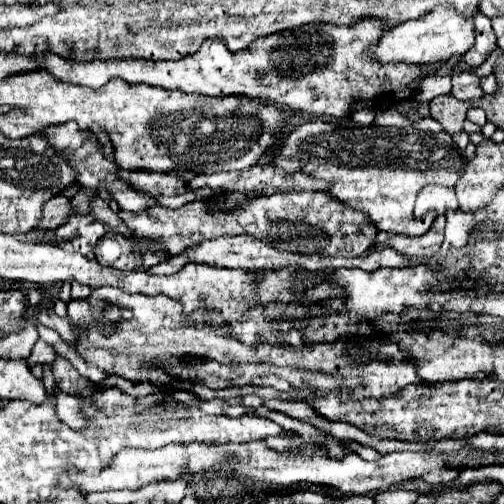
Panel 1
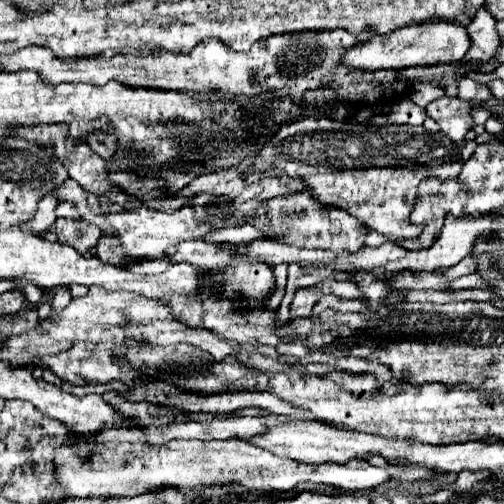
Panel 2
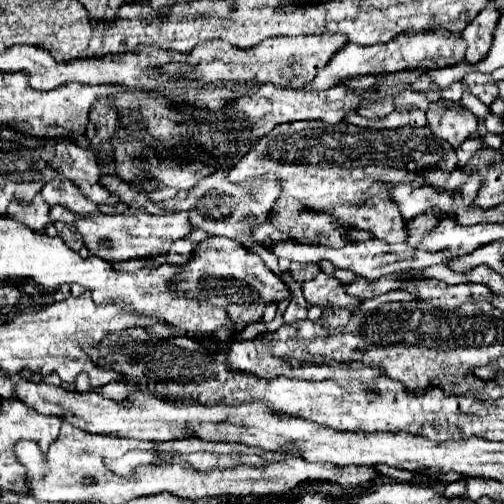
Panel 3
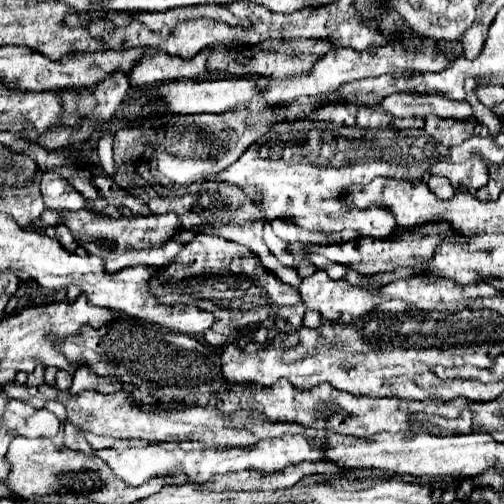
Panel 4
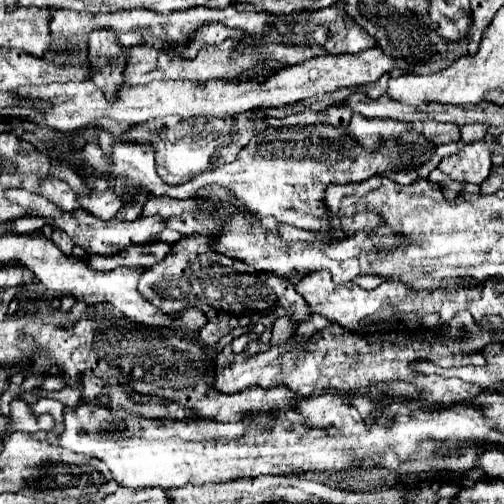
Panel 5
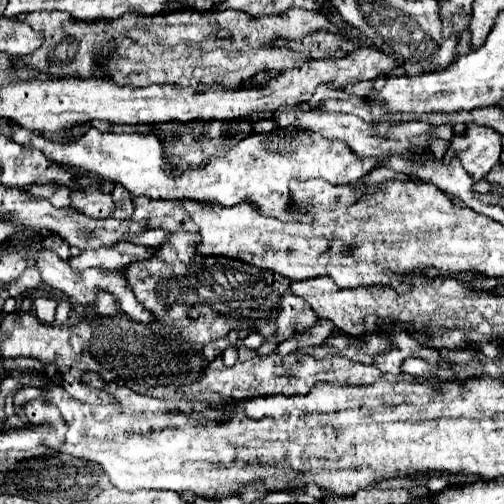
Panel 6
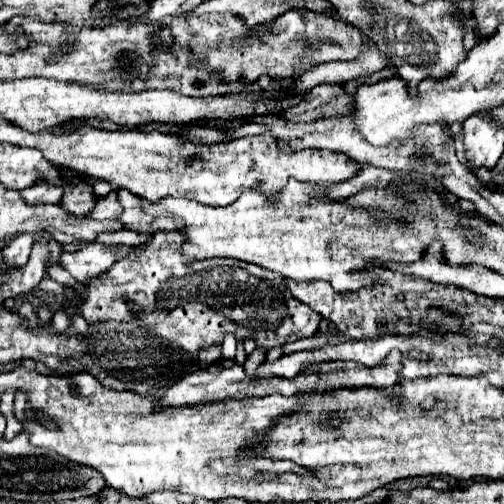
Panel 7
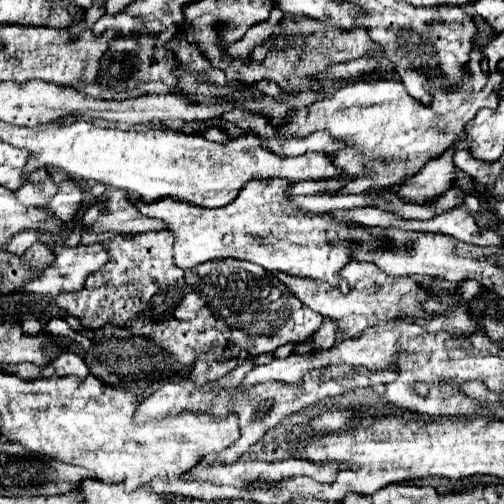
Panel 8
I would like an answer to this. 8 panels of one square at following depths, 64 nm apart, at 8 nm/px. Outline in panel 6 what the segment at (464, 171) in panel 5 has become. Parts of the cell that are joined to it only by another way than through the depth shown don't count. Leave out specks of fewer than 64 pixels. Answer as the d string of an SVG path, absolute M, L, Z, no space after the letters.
M476 122L466 124L466 136L460 140L460 136L454 136L450 140L450 154L444 156L444 162L448 164L452 156L458 156L466 172L480 180L484 178L498 162L502 154L502 134L480 126Z

